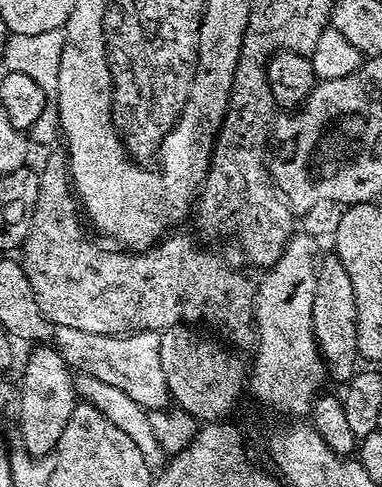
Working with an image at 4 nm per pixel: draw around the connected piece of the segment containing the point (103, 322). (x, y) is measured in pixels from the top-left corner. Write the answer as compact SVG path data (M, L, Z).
M58 152L47 159L46 166L38 173L36 211L32 211L32 227L28 227L26 242L21 247L20 262L32 285L39 311L51 325L74 327L108 336L132 334L138 330L161 331L182 322L191 327L207 325L223 333L231 346L246 345L249 341L251 344L256 337L255 282L250 282L240 270L233 269L222 258L198 248L199 242L193 236L190 238L188 234L178 232L182 231L171 232L145 251L119 251L114 247L101 249L84 224L83 214L70 184L70 170L65 156Z

